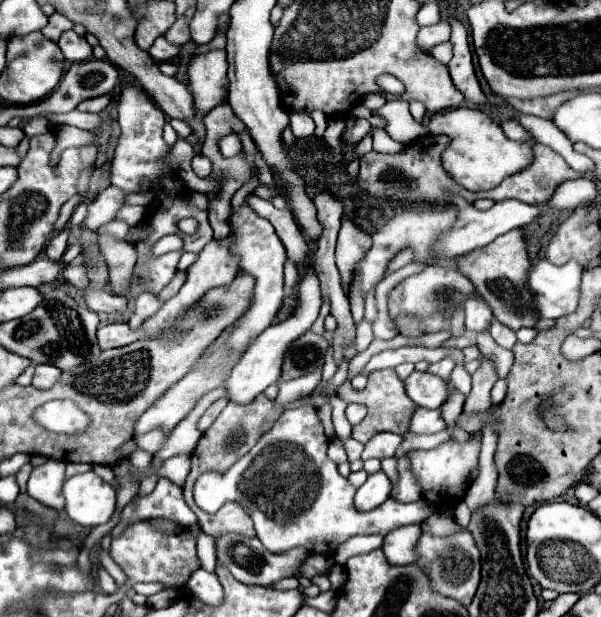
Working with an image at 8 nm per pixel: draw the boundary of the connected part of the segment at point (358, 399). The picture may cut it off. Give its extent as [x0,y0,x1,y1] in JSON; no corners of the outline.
[337,369,417,443]

